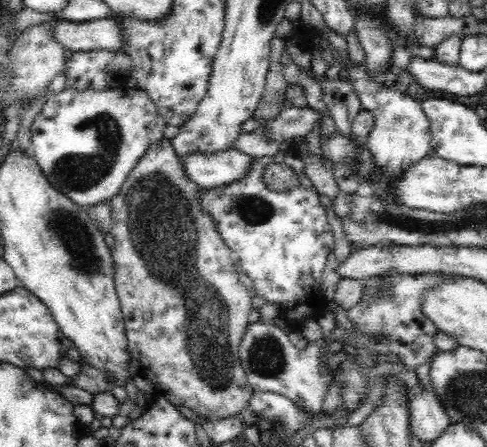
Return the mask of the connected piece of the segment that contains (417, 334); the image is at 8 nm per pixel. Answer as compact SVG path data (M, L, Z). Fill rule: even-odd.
M427 272L427 274L390 274L388 289L381 291L382 297L373 297L379 284L379 277L362 279L364 291L362 299L346 312L351 322L358 326L364 336L380 338L378 343L370 343L369 352L377 354L399 354L401 362L417 368L438 351L433 337L439 332L435 323L423 314L422 300L433 289L447 281L467 279L460 274L445 274L444 272Z

